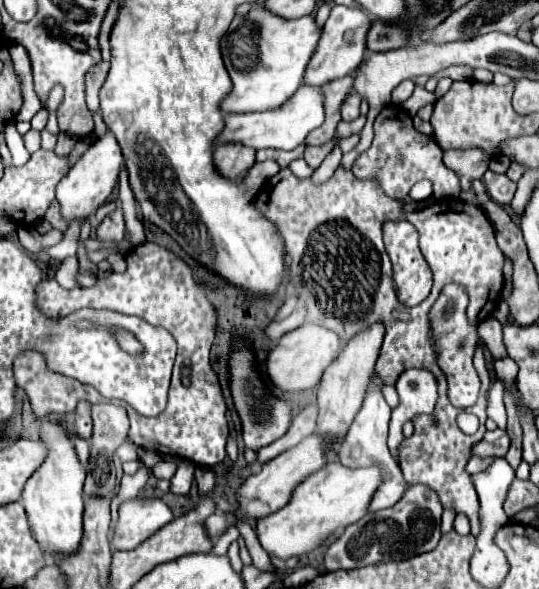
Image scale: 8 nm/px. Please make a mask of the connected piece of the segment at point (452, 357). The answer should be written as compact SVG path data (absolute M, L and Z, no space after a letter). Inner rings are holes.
M446 285L446 289L442 289L438 301L434 303L434 333L442 333L442 345L438 345L438 365L442 365L448 379L450 403L454 403L458 409L468 409L476 403L480 391L480 379L472 365L478 335L476 329L470 329L470 323L466 321L466 291L462 287ZM448 305L452 305L450 313L446 311Z

